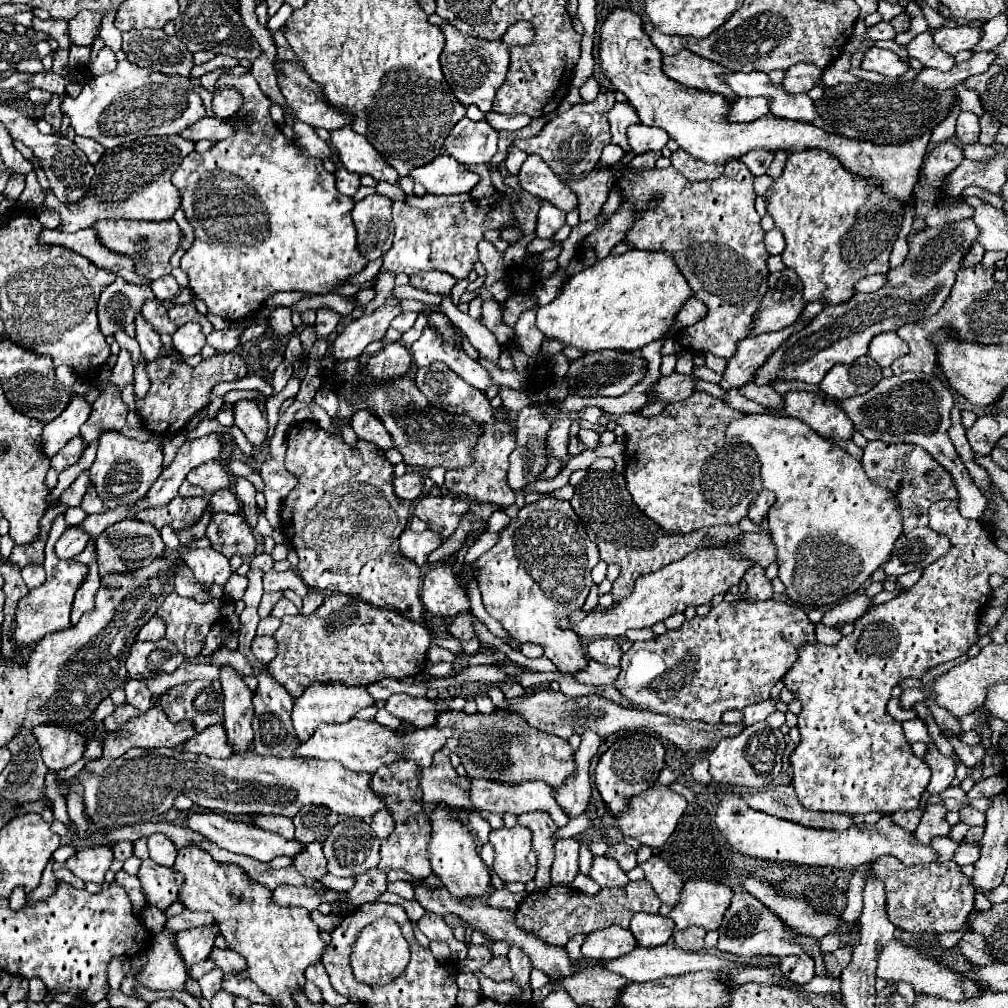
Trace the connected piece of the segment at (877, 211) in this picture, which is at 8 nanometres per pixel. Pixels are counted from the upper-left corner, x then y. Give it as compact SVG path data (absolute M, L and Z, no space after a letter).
M803 150L793 152L779 178L773 180L771 188L765 192L767 212L775 220L775 226L785 236L785 252L783 262L785 266L793 268L805 290L805 302L825 300L827 304L841 304L853 296L853 286L865 276L873 274L887 274L889 270L889 254L899 236L903 224L903 206L897 204L895 198L885 194L881 188L873 188L867 178L857 174L849 174L841 166L833 154L825 154L825 150Z

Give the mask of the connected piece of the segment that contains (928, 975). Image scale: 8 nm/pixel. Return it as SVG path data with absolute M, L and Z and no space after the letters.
M891 938L877 954L877 978L883 978L887 982L907 982L913 986L915 994L945 998L951 1002L963 1002L965 998L977 998L983 994L977 982L961 976L957 970L935 958L923 956L919 950L903 944L899 938Z

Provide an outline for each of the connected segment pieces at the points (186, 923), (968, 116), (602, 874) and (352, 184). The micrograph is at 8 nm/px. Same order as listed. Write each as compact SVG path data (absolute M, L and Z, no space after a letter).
M185 909L179 915L171 917L167 921L165 929L178 932L199 926L207 926L213 922L214 918L211 913L191 912L188 909Z
M959 112L957 118L957 140L961 144L977 144L981 134L979 118L973 112Z
M599 856L599 858L593 860L591 878L601 888L621 888L621 886L627 886L629 884L629 878L617 866L617 862L613 862L611 858L605 858L605 856Z
M343 166L337 168L335 172L335 180L337 180L337 190L345 196L353 196L357 192L357 188L361 186L359 184L359 174L353 174L349 170L345 170Z

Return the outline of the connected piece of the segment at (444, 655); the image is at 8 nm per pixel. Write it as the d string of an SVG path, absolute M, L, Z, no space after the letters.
M431 646L431 648L429 648L429 654L427 654L427 660L429 660L431 664L439 664L439 662L453 662L453 660L455 660L455 654L451 654L451 652L445 650L445 648Z

